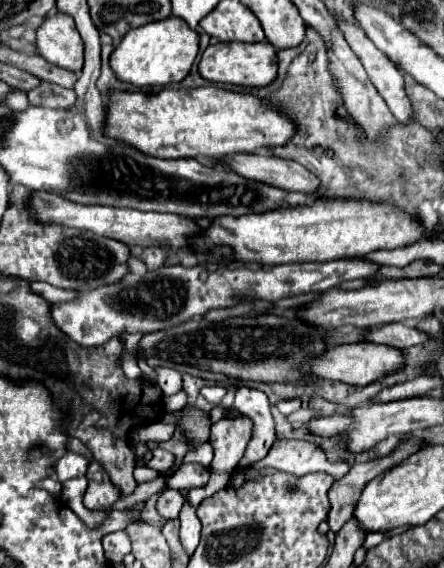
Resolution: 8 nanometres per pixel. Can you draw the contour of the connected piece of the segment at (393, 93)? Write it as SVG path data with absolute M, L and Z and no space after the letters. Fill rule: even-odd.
M342 22L340 28L344 32L346 42L350 44L354 54L364 64L364 68L370 76L370 82L374 84L374 88L380 92L380 96L388 104L390 112L396 116L396 120L406 122L412 116L412 108L410 108L410 100L406 98L406 92L404 92L404 76L384 56L384 52L380 52L372 44L372 40L368 40L368 36L364 36L364 32L360 28L350 26L346 22Z

